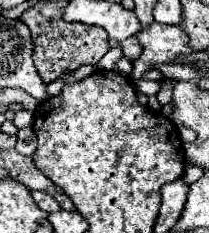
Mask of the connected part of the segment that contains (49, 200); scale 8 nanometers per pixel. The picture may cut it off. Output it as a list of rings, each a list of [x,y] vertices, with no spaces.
[[[33,192],[33,200],[45,212],[57,212],[57,210],[61,210],[61,206],[55,202],[55,198],[49,196],[47,192]]]

